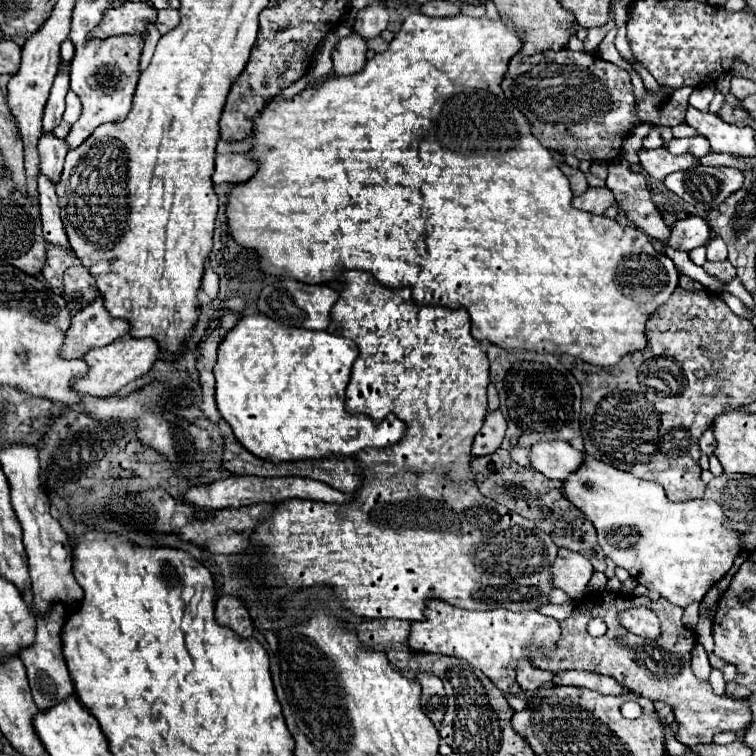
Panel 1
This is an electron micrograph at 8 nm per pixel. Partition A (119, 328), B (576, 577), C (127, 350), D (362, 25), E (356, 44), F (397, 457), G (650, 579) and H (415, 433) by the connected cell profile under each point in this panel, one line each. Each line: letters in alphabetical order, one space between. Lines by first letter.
A
B
C
D
E
F H
G

